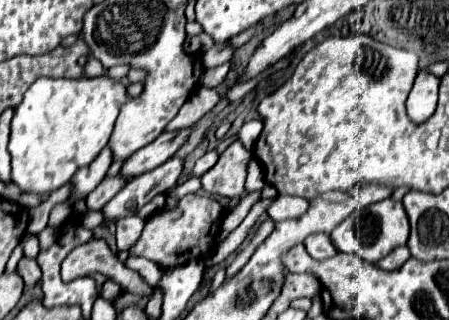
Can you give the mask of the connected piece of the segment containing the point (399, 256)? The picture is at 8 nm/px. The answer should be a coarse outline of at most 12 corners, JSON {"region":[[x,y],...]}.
{"region":[[396,247],[376,262],[383,270],[394,271],[410,257],[406,247]]}

